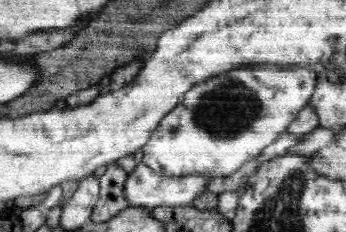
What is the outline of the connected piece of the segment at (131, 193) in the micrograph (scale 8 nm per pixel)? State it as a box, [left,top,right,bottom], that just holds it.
[123,164,213,209]

